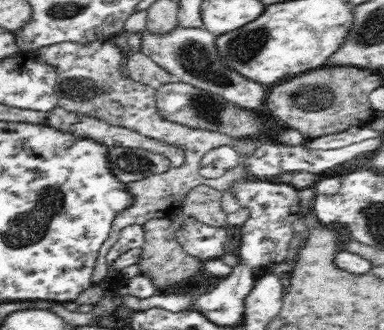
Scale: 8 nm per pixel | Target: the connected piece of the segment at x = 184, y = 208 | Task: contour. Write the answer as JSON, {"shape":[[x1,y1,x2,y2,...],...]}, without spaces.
{"shape":[[205,185,189,191,178,211,207,225,226,224,226,213,221,209,221,191]]}

